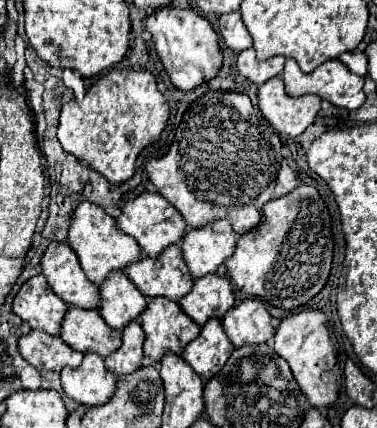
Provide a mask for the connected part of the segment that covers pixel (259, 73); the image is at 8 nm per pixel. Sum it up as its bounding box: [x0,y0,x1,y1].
[236,48,286,86]

